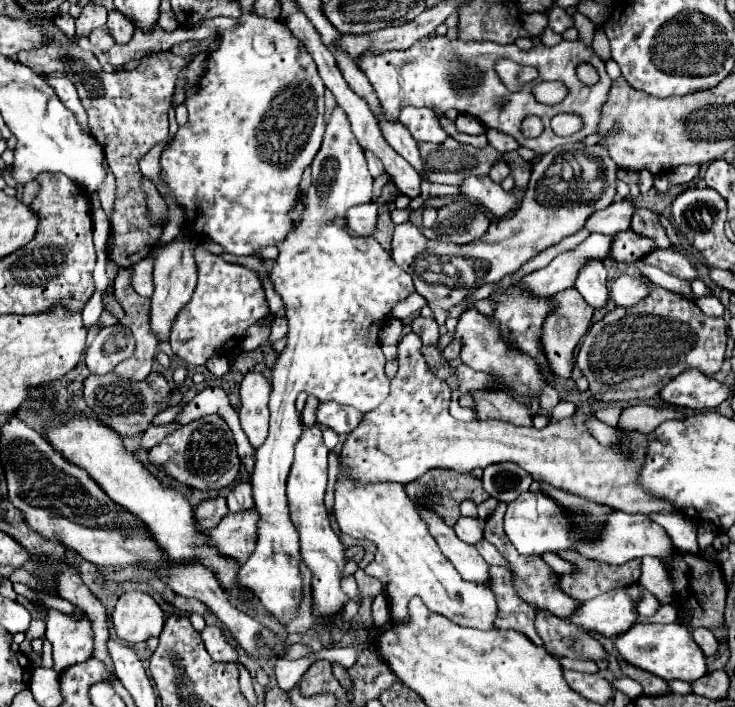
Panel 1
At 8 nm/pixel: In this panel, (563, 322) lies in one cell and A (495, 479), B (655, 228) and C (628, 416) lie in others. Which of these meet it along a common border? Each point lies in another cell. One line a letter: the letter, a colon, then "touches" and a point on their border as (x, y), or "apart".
A: apart
B: apart
C: apart

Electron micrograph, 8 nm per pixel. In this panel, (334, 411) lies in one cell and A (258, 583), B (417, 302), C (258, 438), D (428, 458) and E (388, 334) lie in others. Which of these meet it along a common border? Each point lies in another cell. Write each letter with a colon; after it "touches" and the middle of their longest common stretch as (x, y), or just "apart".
A: touches (343, 404)
B: apart
C: apart
D: touches (354, 428)
E: apart

